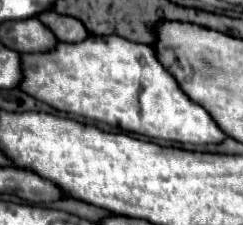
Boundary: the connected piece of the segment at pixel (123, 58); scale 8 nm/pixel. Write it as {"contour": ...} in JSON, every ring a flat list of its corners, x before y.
{"contour":[[89,34,83,42,57,42,49,52,31,52,21,54,21,74,23,82,19,90,49,104,55,110,69,112,75,116,83,116,87,120,105,122,109,126,117,126,125,132,137,132,149,138,163,138,181,144,209,144,221,142,227,136,215,126,213,118,195,102,191,102,175,78,159,64,155,50,151,46,135,44,131,40,119,36,93,36]]}

